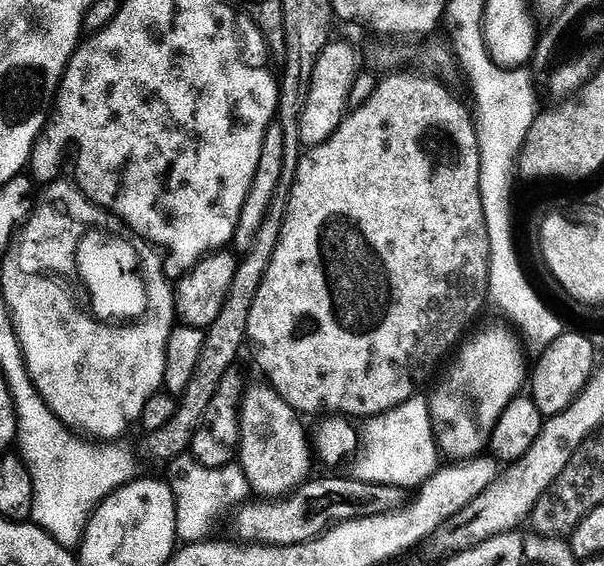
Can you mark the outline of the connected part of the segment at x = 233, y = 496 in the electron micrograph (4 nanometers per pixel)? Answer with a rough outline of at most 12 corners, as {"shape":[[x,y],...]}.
{"shape":[[186,454],[166,479],[176,538],[201,540],[212,519],[249,498],[238,465],[207,467]]}

